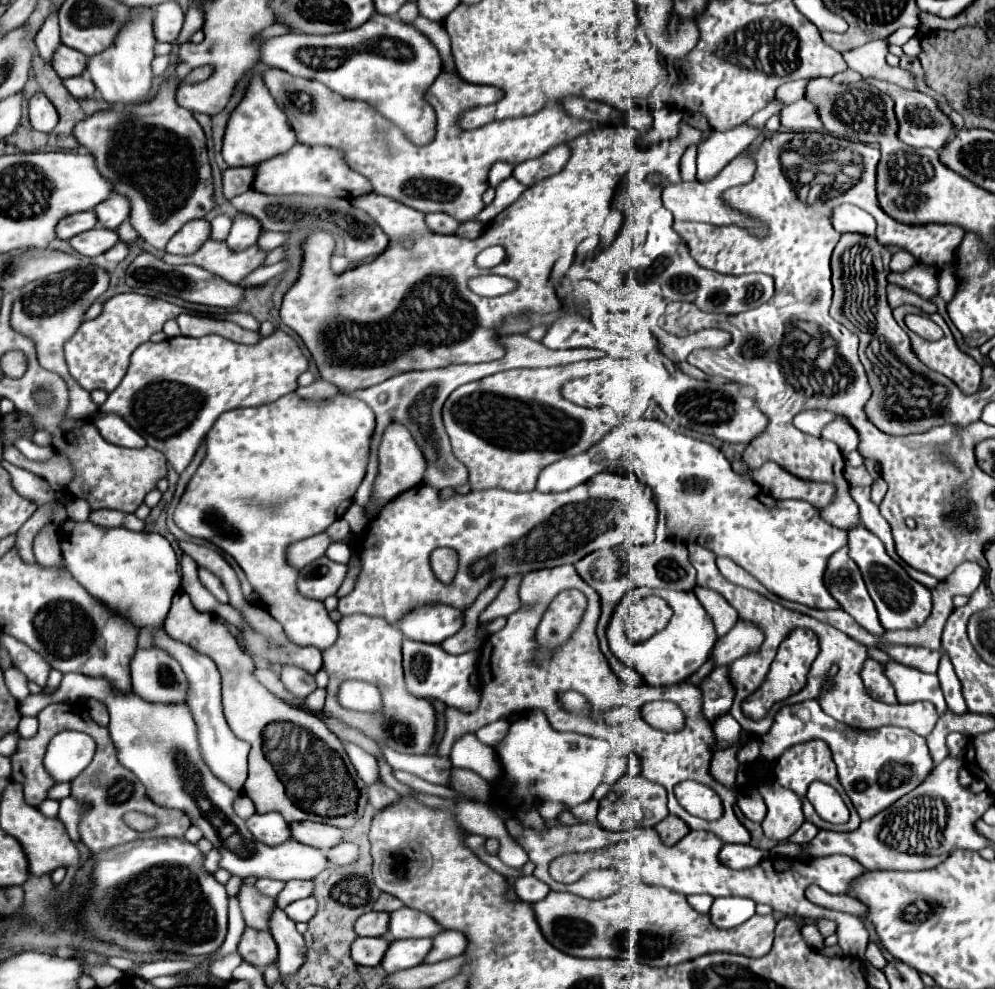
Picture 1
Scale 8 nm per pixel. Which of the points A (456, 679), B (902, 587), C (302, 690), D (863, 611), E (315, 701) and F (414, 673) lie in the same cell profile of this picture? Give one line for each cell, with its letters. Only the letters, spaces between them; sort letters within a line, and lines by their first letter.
A F
B
C
D
E

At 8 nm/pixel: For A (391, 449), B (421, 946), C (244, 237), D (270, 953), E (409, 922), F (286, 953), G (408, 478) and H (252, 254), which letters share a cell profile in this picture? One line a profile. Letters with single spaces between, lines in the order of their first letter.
A G
B
C
D
E
F
H

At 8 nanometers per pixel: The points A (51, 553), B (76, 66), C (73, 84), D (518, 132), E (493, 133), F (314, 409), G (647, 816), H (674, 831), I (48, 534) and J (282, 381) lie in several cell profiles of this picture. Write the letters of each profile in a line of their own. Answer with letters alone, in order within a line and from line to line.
A I
B
C
D E
F
G
H
J

